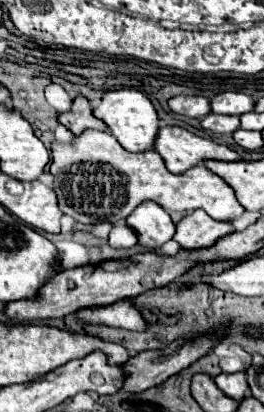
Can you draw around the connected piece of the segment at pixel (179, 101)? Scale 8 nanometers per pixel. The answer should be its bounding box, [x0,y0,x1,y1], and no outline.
[169,96,209,118]

